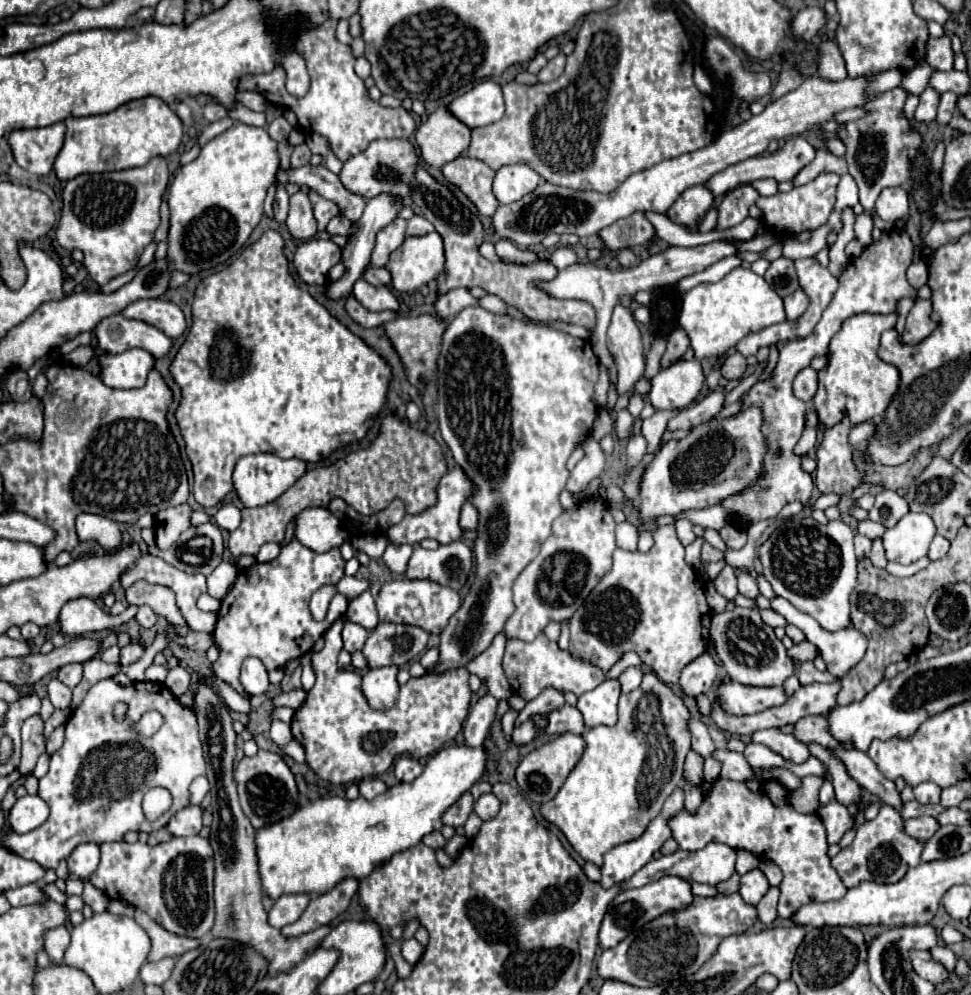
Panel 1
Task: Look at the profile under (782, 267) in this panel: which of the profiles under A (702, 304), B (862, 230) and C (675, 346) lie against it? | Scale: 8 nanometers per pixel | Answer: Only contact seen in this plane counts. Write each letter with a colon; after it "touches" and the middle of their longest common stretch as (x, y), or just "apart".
A: touches (771, 287)
B: apart
C: apart

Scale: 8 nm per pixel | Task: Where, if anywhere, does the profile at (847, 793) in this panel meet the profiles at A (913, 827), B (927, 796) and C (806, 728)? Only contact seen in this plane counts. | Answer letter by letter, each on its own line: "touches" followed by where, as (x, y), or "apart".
A: apart
B: apart
C: touches (818, 744)

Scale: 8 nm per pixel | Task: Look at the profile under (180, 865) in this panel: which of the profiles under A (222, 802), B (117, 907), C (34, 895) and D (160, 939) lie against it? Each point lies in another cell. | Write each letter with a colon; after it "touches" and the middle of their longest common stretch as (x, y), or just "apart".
A: touches (213, 885)
B: touches (124, 901)
C: apart
D: touches (165, 928)

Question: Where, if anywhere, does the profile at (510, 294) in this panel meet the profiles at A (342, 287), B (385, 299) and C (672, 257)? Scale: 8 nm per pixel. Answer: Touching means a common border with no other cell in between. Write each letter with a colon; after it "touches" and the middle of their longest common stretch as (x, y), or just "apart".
A: touches (391, 194)
B: apart
C: touches (564, 298)

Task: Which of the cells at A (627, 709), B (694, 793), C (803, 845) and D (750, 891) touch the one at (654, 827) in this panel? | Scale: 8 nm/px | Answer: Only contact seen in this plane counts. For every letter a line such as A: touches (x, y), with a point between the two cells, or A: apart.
A: touches (644, 828)
B: touches (684, 795)
C: touches (672, 818)
D: apart

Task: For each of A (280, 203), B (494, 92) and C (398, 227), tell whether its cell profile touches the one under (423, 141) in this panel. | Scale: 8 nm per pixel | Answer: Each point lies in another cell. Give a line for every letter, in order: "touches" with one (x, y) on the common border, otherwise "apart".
A: apart
B: touches (457, 118)
C: apart

